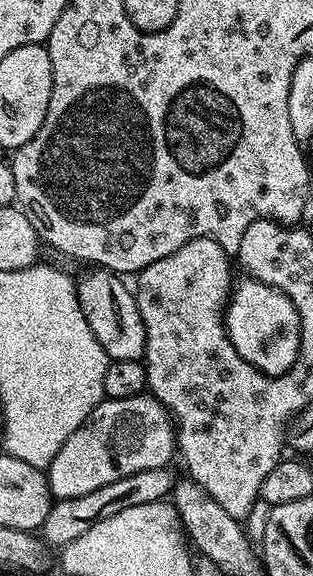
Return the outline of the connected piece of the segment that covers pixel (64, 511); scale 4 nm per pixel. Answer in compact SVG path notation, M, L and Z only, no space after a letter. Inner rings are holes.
M169 467L152 468L136 472L132 476L124 476L112 484L104 484L104 488L96 488L96 492L88 492L88 496L59 498L51 505L48 520L44 520L40 527L41 537L51 547L61 548L83 536L84 532L88 532L88 528L92 528L101 518L110 517L116 512L124 512L124 508L136 508L136 504L161 502L173 491L176 478L171 472Z

